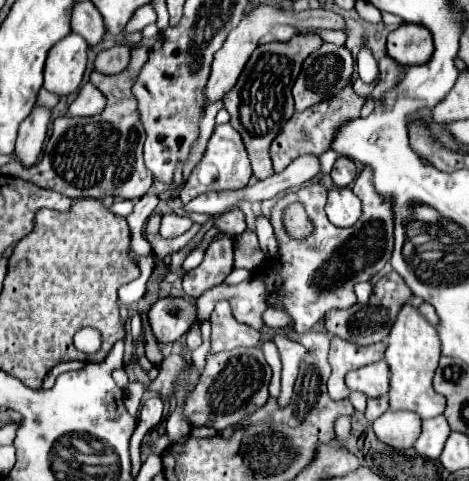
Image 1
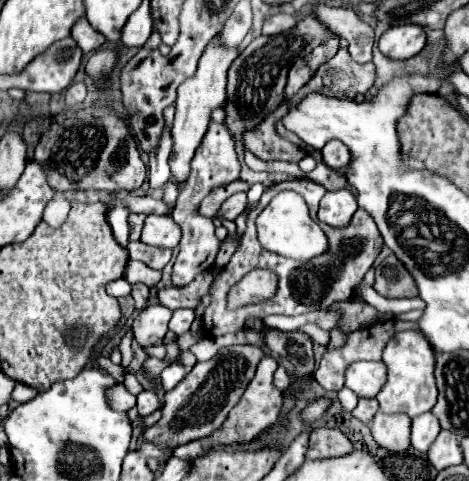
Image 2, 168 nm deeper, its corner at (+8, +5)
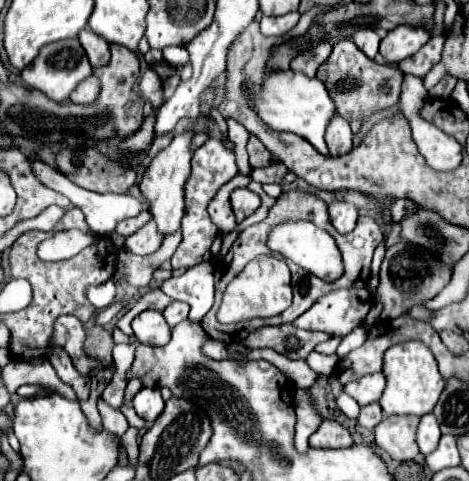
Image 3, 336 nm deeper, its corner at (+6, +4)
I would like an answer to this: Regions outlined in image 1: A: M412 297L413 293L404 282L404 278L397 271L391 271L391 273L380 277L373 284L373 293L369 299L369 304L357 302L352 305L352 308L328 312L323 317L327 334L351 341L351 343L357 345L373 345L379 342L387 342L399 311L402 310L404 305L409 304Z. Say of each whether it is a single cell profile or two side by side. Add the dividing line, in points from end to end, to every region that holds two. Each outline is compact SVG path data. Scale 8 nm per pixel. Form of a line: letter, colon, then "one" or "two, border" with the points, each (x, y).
A: one

